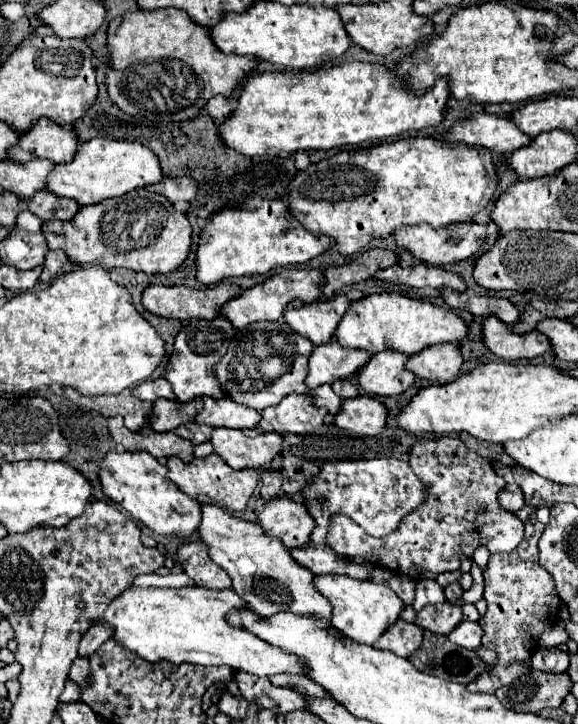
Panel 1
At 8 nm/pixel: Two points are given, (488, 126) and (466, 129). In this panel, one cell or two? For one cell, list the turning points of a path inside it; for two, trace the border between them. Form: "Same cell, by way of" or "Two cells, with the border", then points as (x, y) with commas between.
Same cell, by way of (475, 125)

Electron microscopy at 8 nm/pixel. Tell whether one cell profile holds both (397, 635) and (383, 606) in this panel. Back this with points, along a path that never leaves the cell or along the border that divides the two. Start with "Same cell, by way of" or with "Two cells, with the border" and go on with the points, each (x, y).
Two cells, with the border (374, 646), (379, 637), (382, 637), (383, 633), (386, 633), (387, 629), (391, 628), (391, 625), (394, 625), (395, 621), (400, 619)

